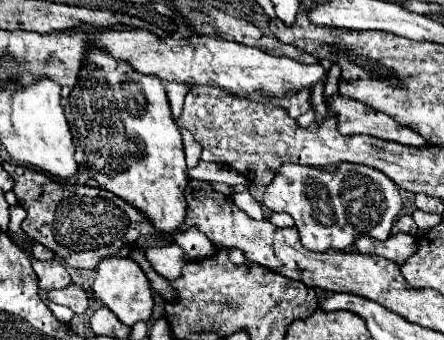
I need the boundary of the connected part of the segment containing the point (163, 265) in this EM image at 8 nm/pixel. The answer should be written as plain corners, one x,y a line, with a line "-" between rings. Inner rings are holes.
177,244
163,246
163,248
147,248
145,254
147,254
147,260
151,262
151,266
167,280
181,278
181,270
183,270
185,262
189,260
187,254

